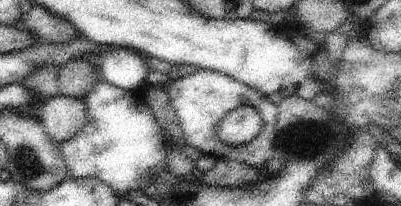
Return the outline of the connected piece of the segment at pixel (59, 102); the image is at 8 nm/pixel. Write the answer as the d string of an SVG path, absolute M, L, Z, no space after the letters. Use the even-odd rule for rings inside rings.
M54 96L40 109L41 124L56 143L66 142L88 121L85 102L80 98Z

